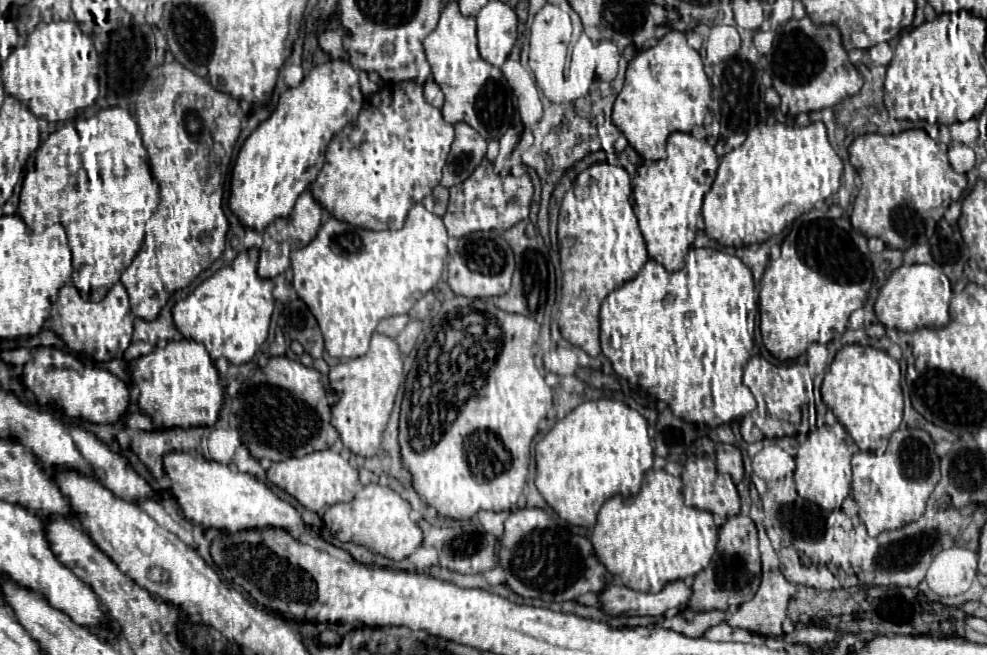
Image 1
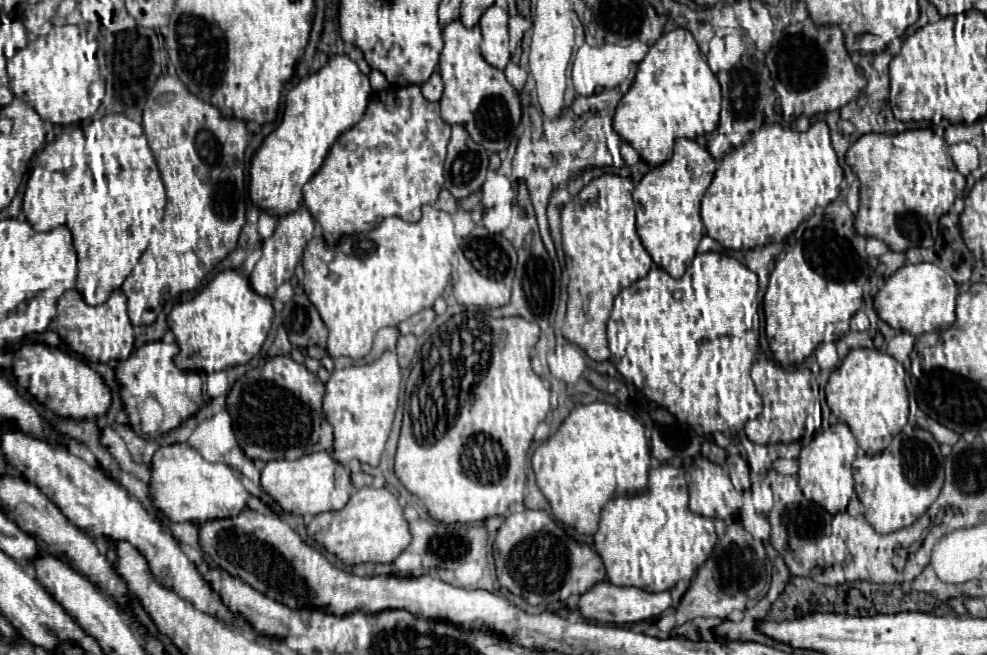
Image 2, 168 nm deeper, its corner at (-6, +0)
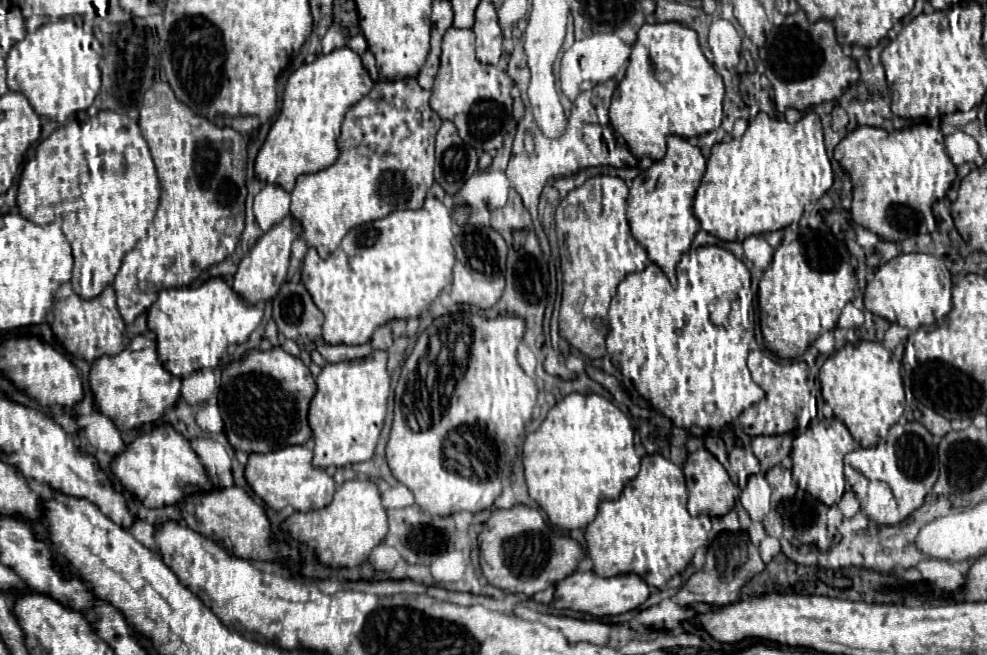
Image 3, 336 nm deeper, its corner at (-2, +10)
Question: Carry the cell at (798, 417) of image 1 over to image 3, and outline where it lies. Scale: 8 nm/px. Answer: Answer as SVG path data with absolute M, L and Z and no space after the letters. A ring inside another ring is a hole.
M760 350L750 352L748 368L752 372L752 380L766 392L764 400L758 406L750 406L740 414L740 424L746 434L792 434L794 437L804 433L813 418L817 416L817 396L820 386L817 380L810 382L809 368L803 361L794 360L788 364L774 362L764 356Z

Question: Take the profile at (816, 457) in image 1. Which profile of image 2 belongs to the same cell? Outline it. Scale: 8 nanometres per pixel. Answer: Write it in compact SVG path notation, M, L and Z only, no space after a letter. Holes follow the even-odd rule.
M834 424L824 432L817 432L810 444L802 448L798 464L798 486L802 488L804 496L830 514L838 514L846 510L850 496L854 494L854 476L852 476L852 462L858 452L858 442L846 424Z

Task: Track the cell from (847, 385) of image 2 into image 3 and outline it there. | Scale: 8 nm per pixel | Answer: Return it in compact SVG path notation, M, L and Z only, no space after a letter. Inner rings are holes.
M848 342L836 350L820 368L822 398L834 410L834 416L846 424L852 438L862 446L876 446L880 438L886 438L892 424L896 424L904 412L906 400L900 362L880 342Z

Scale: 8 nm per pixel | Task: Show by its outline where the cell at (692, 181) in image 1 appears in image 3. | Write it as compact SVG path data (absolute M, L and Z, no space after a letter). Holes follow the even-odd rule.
M670 136L666 156L632 180L628 196L628 224L632 236L670 280L676 278L676 264L680 262L680 256L690 250L690 244L700 230L700 224L692 212L692 202L704 170L706 160L700 148L692 146L684 138Z

